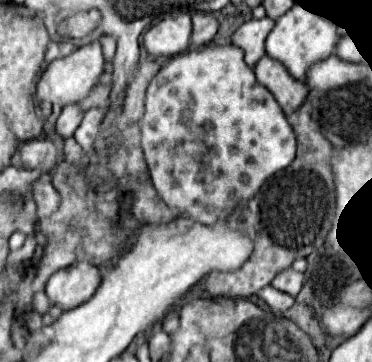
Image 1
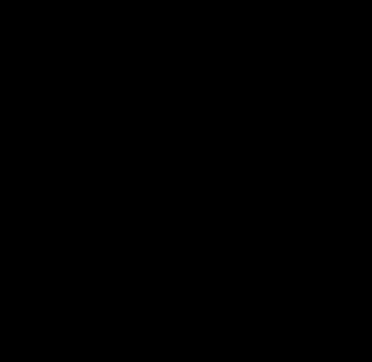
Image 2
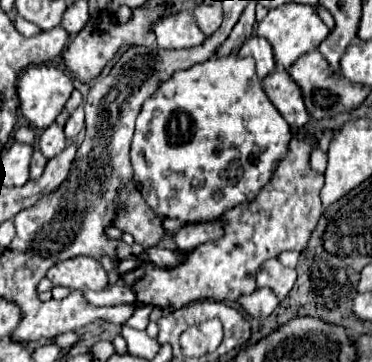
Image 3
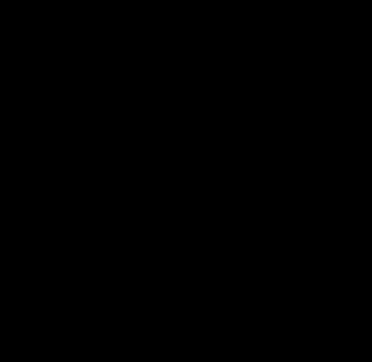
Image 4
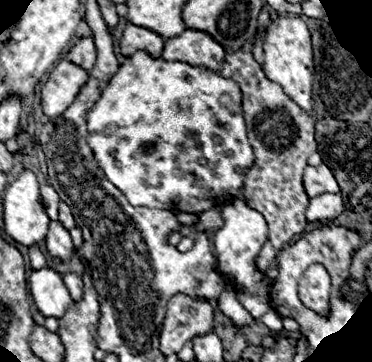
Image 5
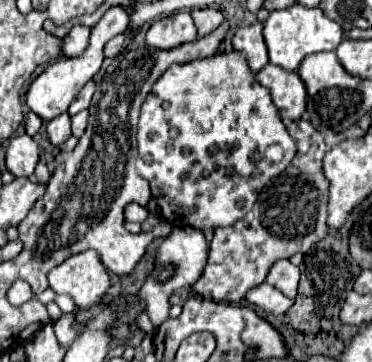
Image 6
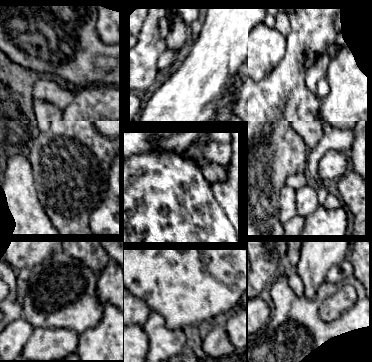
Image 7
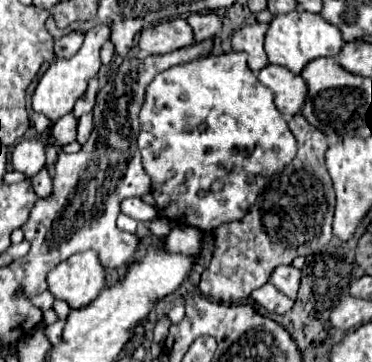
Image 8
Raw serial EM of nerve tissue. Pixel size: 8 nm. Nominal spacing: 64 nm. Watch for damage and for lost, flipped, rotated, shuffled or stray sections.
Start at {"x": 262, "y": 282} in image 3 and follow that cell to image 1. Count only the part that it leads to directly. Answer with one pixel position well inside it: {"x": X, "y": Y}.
{"x": 289, "y": 282}

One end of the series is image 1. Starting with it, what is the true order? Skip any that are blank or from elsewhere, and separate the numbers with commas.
1, 7, 8, 6, 5, 3

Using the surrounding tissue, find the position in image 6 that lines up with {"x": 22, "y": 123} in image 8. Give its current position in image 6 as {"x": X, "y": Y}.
{"x": 20, "y": 120}

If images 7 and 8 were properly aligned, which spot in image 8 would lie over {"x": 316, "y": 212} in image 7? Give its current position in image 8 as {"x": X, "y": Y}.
{"x": 63, "y": 111}

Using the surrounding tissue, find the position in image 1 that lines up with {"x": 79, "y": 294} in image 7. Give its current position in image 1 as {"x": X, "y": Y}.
{"x": 324, "y": 94}

